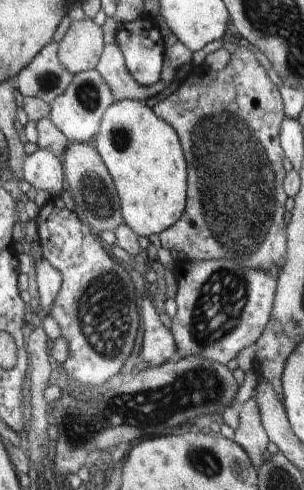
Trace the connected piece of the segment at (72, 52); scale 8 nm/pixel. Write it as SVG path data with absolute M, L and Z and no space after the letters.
M87 16L72 21L58 43L58 60L73 76L94 69L105 47L101 26Z

